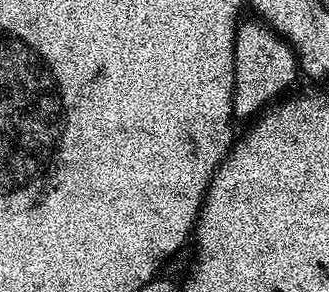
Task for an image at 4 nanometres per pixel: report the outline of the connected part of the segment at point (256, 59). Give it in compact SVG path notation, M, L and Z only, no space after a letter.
M259 20L241 21L236 28L234 40L234 88L232 89L232 112L237 119L252 118L263 106L268 106L279 94L284 94L292 86L296 74L298 78L298 63L292 47L273 32L269 26Z

